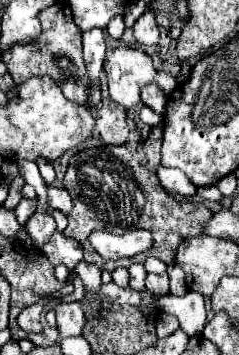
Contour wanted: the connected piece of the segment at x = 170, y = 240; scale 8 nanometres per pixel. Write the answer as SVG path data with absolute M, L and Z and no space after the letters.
M157 125L151 129L149 137L141 143L123 143L123 145L103 145L77 151L67 165L63 189L69 191L73 199L73 209L67 213L69 225L63 231L67 237L79 239L83 245L83 259L91 265L97 265L101 271L113 271L117 267L127 267L135 259L123 261L105 261L97 255L97 251L89 243L89 235L97 229L105 229L111 233L125 233L129 229L147 229L153 233L153 247L145 253L153 255L165 263L175 261L175 251L179 243L187 237L201 235L203 223L211 217L209 207L203 203L195 203L191 207L183 207L173 195L169 195L155 175L155 169L161 159L161 137L163 127Z

